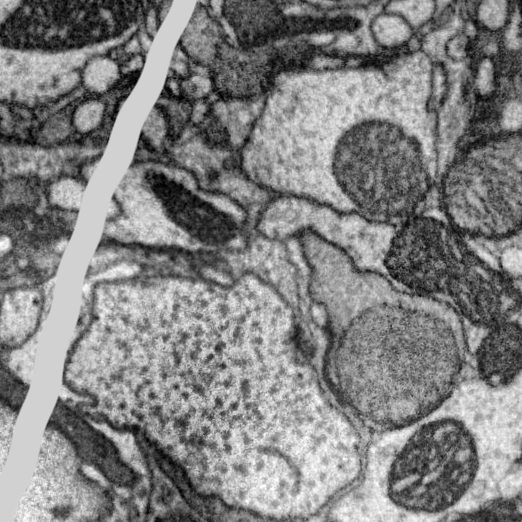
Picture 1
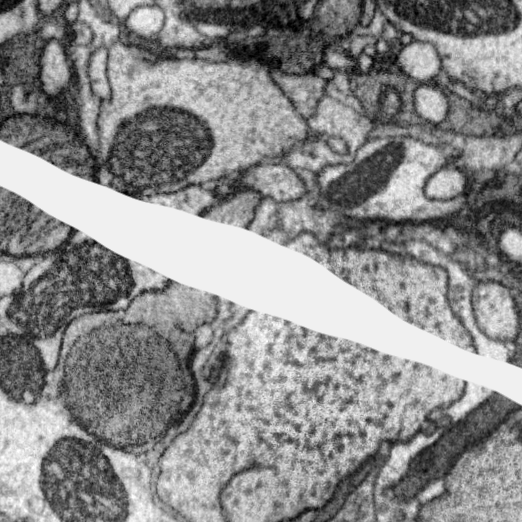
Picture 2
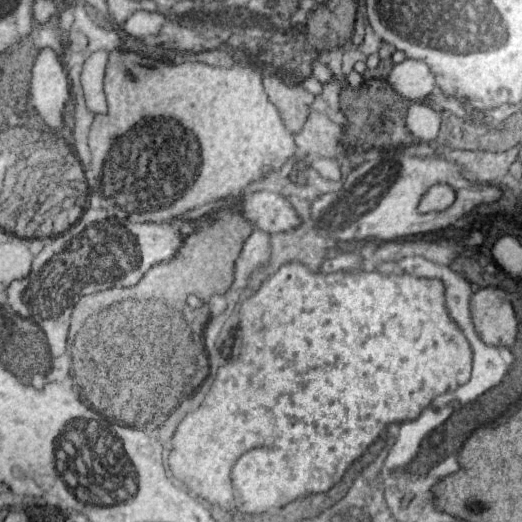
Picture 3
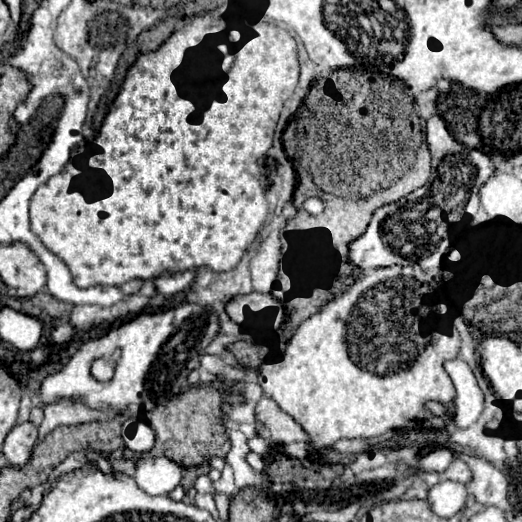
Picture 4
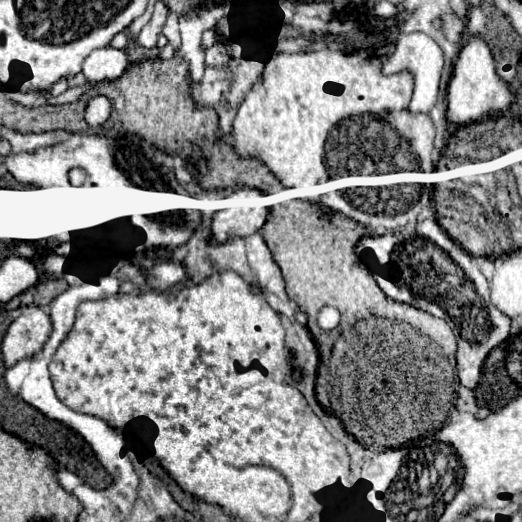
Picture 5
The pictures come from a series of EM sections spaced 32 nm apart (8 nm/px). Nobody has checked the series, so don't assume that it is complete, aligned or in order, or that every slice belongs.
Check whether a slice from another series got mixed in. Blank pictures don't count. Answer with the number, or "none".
none

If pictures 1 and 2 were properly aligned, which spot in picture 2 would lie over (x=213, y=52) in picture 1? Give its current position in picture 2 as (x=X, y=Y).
(x=325, y=33)

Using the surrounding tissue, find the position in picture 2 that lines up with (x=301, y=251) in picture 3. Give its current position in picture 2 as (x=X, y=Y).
(x=314, y=221)

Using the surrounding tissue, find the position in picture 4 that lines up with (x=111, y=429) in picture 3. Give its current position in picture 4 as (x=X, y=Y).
(x=362, y=61)

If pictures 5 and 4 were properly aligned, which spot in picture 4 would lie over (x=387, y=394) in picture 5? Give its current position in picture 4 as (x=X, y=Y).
(x=352, y=125)

